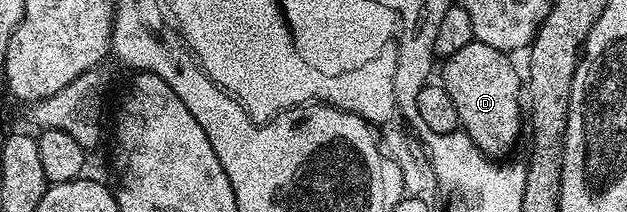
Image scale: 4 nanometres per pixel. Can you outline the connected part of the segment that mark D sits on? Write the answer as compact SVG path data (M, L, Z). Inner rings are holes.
M472 41L441 63L441 86L449 97L453 97L459 126L471 138L476 149L488 157L508 156L505 154L514 149L519 130L525 127L525 111L519 108L521 71L511 64L511 59L508 52L493 49L493 45Z

